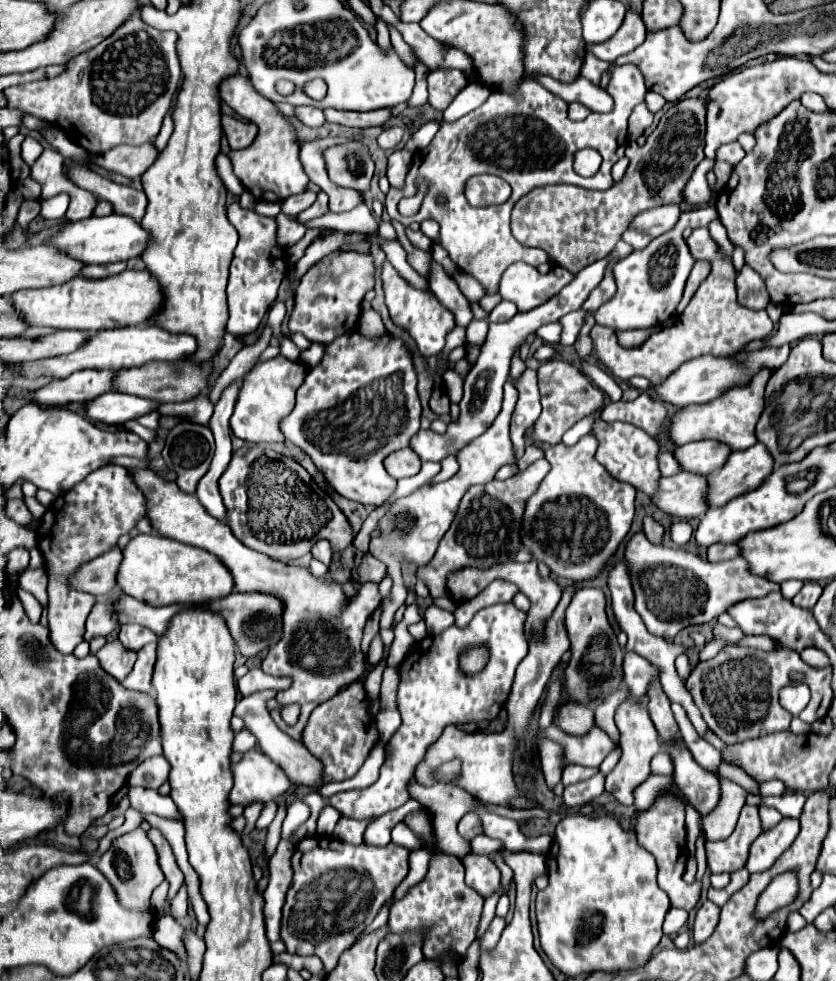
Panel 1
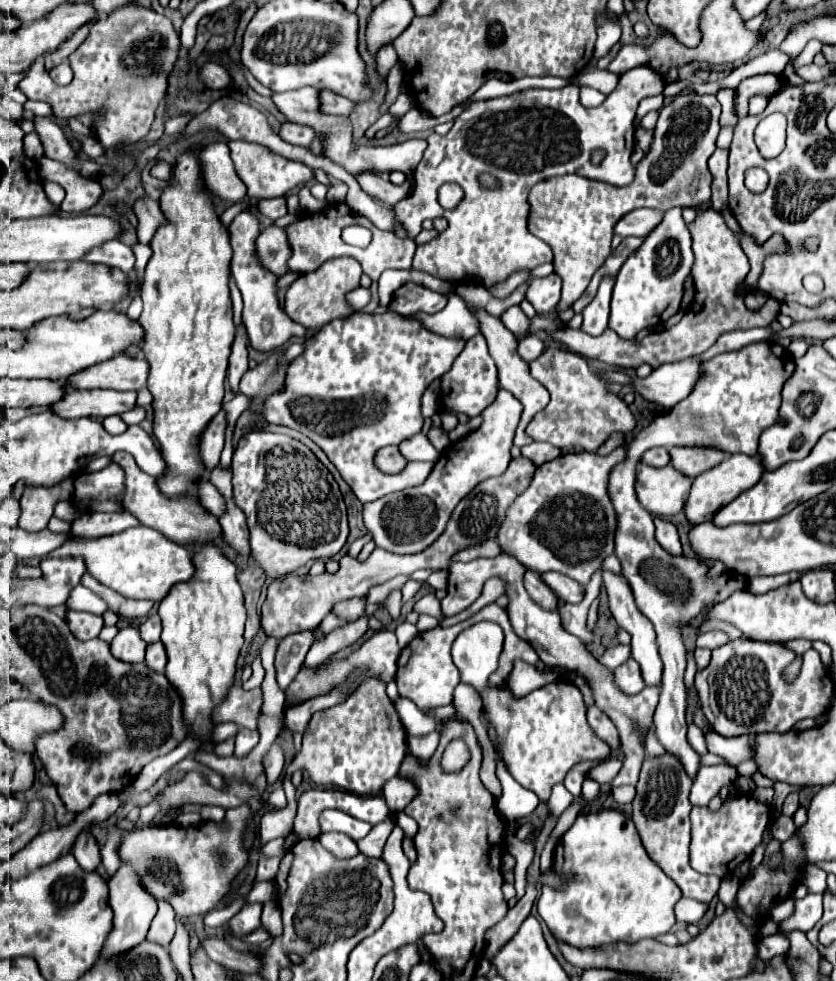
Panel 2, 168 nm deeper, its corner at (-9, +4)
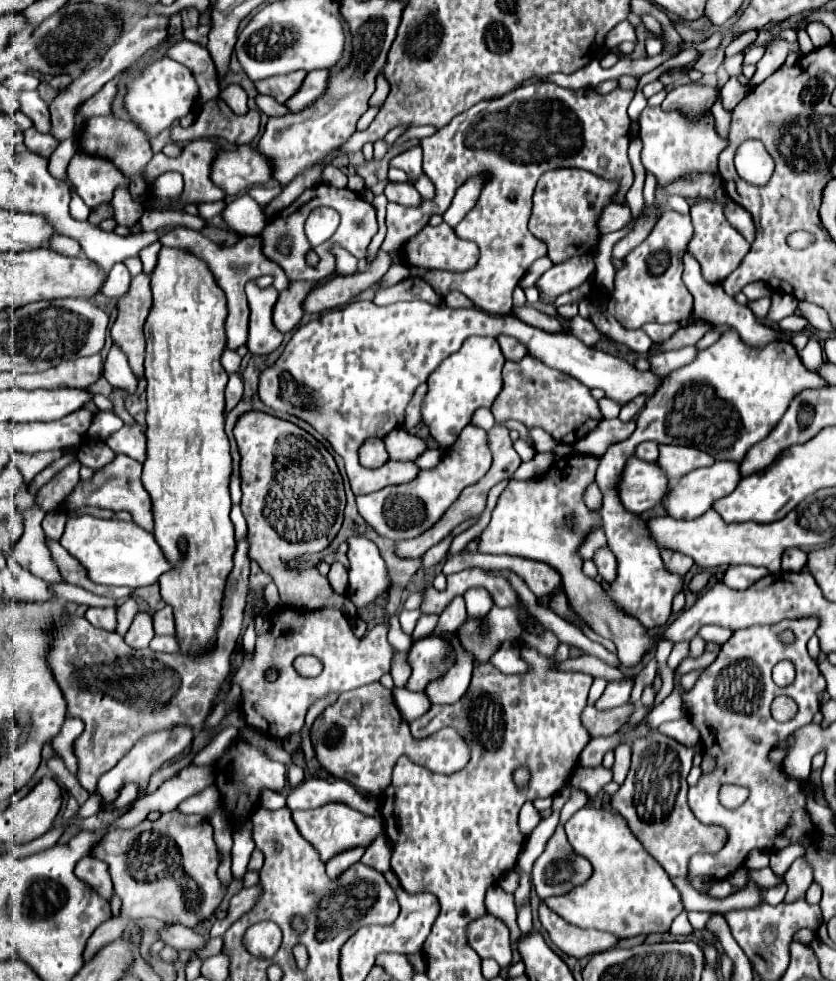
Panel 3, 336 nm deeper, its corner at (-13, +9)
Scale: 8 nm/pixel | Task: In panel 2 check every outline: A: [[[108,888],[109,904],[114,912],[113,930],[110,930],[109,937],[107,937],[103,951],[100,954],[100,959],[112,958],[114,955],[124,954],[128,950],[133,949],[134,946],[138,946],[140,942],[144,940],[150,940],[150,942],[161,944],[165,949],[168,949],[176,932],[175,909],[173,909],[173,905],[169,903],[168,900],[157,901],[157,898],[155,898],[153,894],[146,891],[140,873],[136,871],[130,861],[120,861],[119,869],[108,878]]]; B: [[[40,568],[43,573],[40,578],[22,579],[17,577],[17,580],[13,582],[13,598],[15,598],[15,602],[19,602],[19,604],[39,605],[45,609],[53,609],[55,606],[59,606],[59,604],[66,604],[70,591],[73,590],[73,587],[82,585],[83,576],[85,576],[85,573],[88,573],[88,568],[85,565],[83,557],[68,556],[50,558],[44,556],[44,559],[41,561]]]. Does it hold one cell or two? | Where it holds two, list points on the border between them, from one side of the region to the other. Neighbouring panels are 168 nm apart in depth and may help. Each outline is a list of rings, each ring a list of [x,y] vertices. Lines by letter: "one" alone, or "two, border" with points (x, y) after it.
A: two, border (158, 901), (157, 910), (148, 927), (146, 939)
B: one

